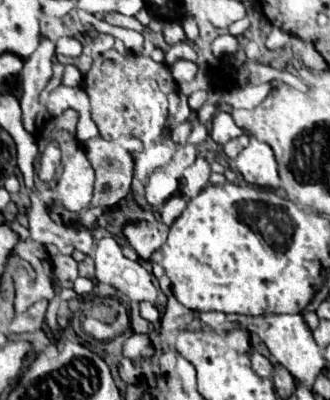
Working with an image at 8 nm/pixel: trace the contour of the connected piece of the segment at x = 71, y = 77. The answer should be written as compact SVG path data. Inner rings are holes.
M66 65L64 67L64 75L62 75L62 85L68 85L68 87L80 87L82 85L82 75L76 67L72 65Z

